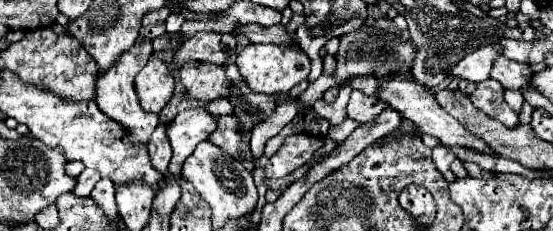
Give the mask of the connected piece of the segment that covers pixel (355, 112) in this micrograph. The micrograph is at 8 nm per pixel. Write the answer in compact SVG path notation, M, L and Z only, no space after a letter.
M353 89L351 93L351 99L349 99L349 105L347 105L347 115L351 119L357 119L359 123L367 123L371 121L373 117L379 115L379 111L387 109L389 105L385 101L381 101L379 97L373 97L373 95L365 95L361 93L359 89Z

